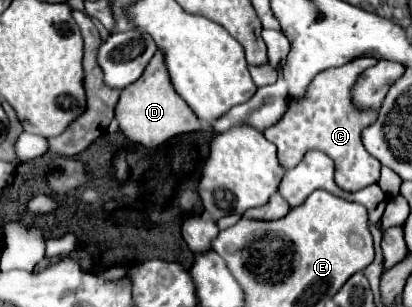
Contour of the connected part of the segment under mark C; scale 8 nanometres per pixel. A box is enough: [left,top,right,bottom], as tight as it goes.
[262,57,382,193]

